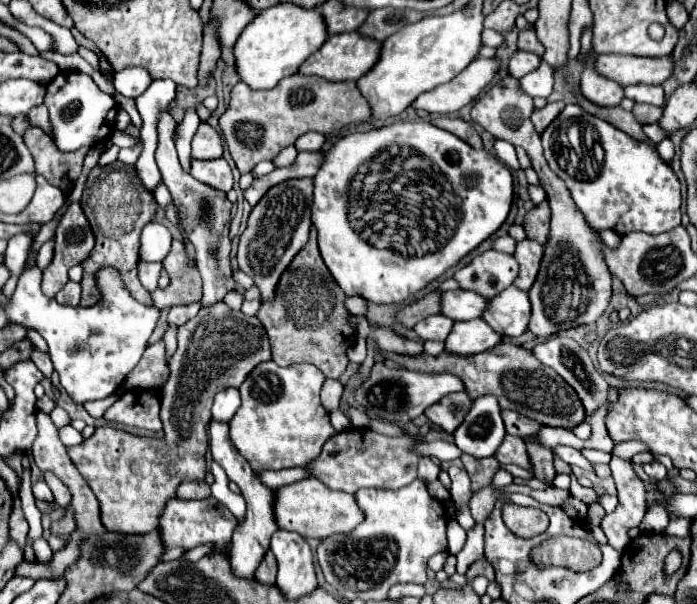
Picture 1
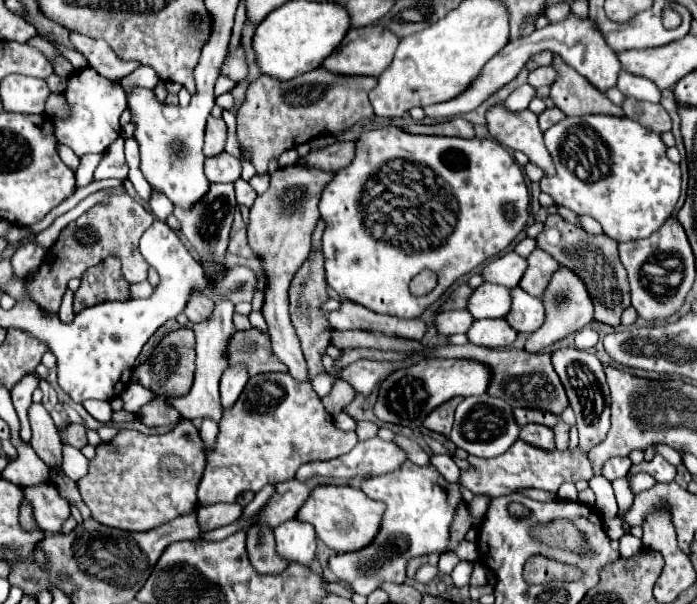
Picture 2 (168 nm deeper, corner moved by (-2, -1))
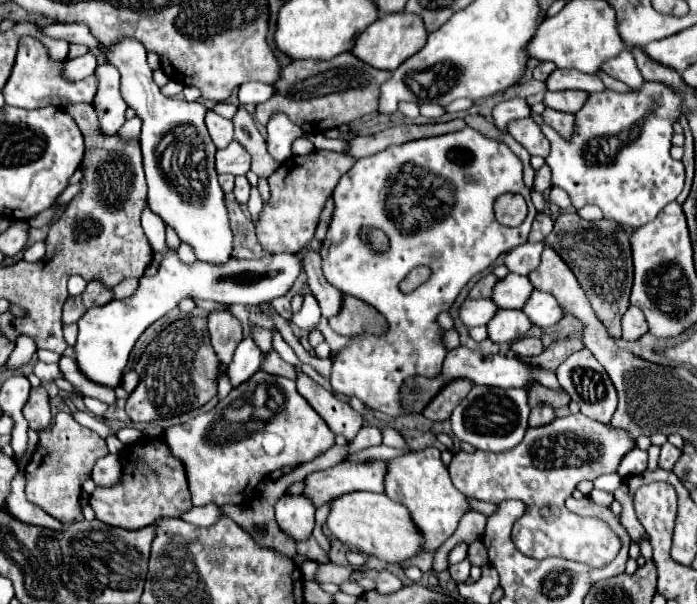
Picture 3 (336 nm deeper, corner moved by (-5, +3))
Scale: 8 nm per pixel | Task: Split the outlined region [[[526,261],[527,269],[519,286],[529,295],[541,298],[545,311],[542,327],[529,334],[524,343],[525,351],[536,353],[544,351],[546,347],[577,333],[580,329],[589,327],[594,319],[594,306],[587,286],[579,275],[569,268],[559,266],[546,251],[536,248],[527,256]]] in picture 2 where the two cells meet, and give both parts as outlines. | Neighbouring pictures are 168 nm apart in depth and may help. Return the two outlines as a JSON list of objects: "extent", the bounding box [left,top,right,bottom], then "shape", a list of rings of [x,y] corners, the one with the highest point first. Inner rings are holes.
[{"extent":[519,248,559,298],"shape":[[[538,248],[527,256],[526,261],[527,269],[519,286],[529,295],[540,298],[544,295],[552,275],[558,271],[559,263],[549,253]]]},{"extent":[524,267,594,352],"shape":[[[558,267],[558,271],[552,275],[548,287],[545,288],[544,295],[540,298],[545,311],[544,321],[542,327],[529,334],[529,338],[524,343],[525,351],[542,352],[546,347],[564,339],[564,337],[589,327],[594,319],[593,300],[590,299],[587,286],[582,282],[579,275],[569,270],[569,268]]]}]

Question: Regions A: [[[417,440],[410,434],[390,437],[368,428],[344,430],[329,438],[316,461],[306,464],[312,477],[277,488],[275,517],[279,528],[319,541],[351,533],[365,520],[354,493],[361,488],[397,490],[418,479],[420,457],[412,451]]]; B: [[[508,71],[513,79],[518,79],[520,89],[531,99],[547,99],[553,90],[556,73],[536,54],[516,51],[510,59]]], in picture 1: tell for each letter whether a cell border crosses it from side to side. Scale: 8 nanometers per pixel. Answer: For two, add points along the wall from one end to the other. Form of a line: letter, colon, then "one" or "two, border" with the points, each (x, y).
A: two, border (312, 477), (318, 477), (333, 489), (353, 493)
B: two, border (541, 60), (536, 69), (518, 79)

